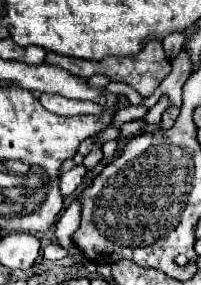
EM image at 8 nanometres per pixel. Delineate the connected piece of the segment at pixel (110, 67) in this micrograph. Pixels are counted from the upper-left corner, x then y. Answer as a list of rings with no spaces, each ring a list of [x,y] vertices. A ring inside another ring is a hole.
[[[150,41],[138,55],[134,57],[106,57],[102,61],[88,61],[88,59],[76,59],[76,57],[62,57],[62,55],[56,55],[52,51],[46,53],[46,59],[44,59],[46,65],[58,65],[60,69],[68,69],[72,75],[78,75],[82,79],[90,79],[92,75],[96,73],[102,73],[106,75],[110,81],[120,81],[120,83],[126,83],[130,85],[132,89],[136,89],[142,97],[150,97],[158,85],[162,83],[162,79],[170,73],[170,61],[166,59],[166,53],[164,53],[164,47],[160,41]]]

